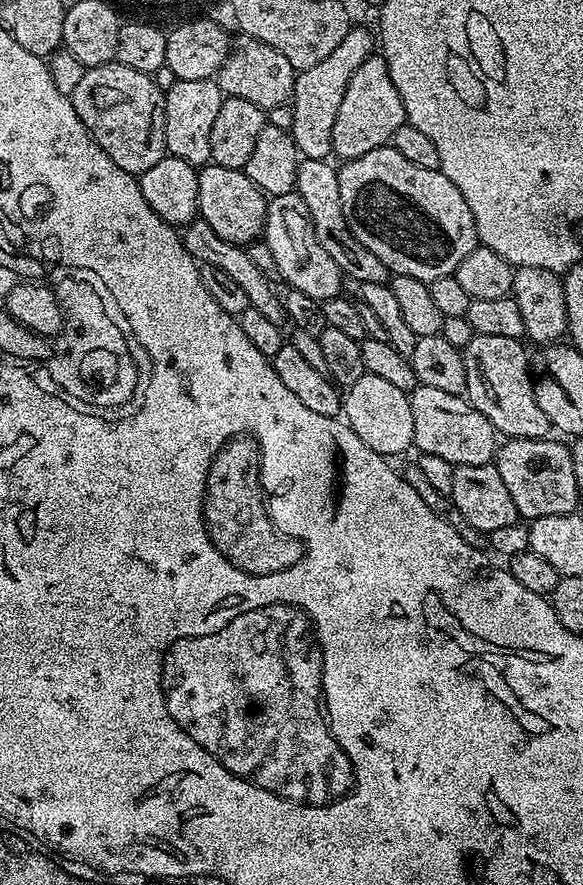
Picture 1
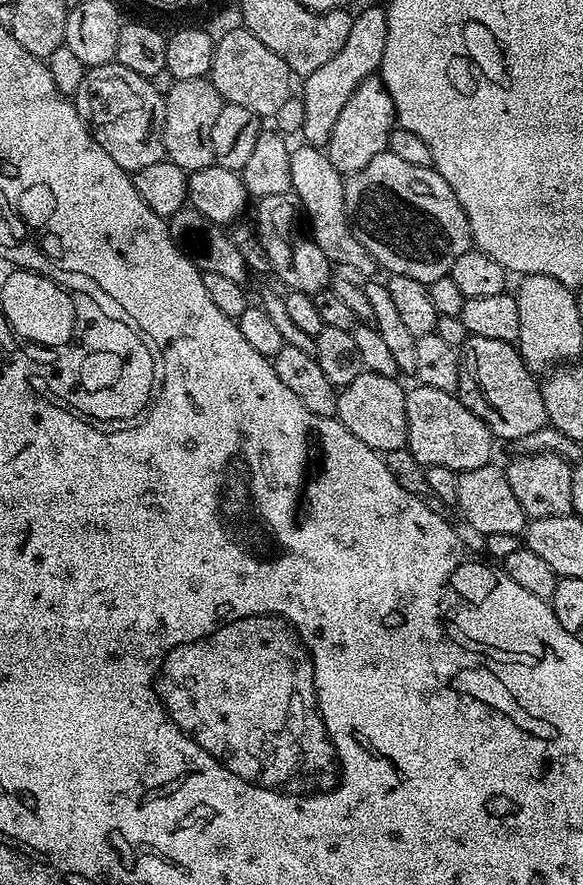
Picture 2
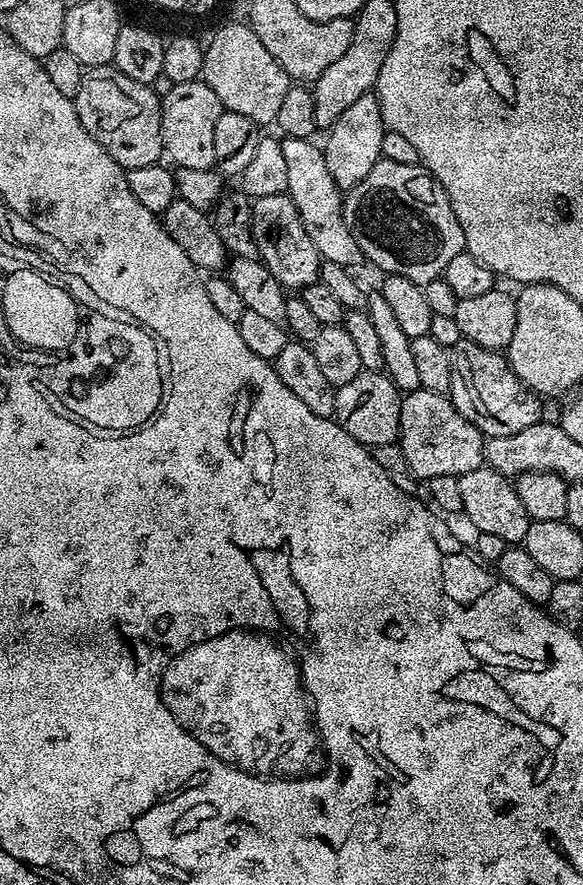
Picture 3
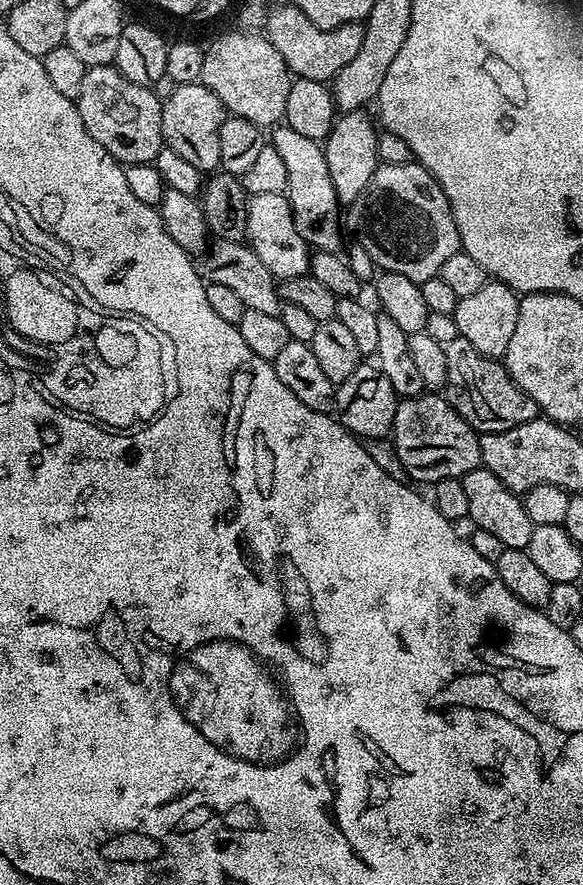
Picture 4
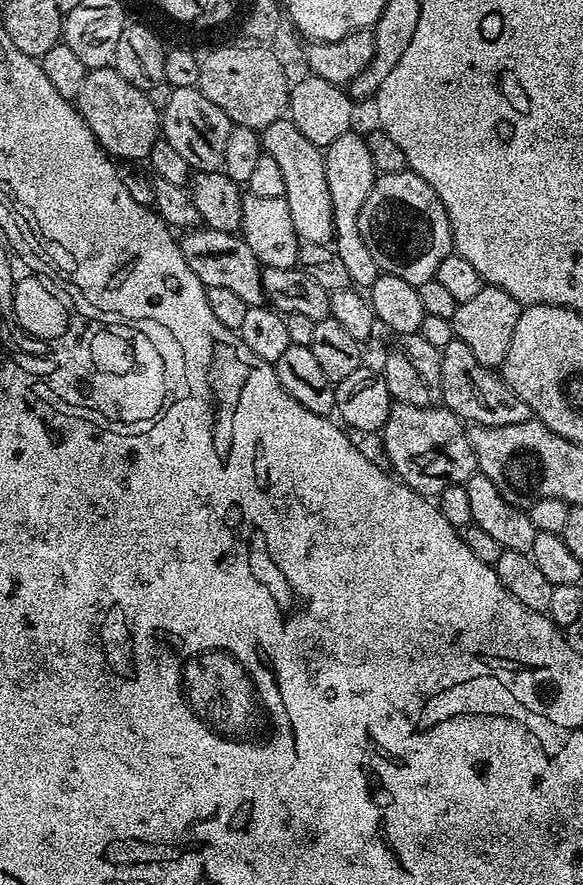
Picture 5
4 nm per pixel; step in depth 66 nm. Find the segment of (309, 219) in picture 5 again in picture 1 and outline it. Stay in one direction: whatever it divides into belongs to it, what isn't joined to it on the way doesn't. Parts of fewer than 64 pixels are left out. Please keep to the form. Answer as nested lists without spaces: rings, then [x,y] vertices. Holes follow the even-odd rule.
[[[301,159],[296,175],[295,192],[306,202],[306,210],[310,210],[310,222],[314,222],[314,234],[318,234],[318,242],[322,242],[322,250],[338,262],[340,271],[349,281],[356,280],[357,285],[366,282],[378,282],[388,284],[390,273],[382,258],[370,254],[358,238],[354,238],[352,227],[348,224],[346,214],[342,210],[342,193],[338,191],[338,171],[331,168],[328,160]]]

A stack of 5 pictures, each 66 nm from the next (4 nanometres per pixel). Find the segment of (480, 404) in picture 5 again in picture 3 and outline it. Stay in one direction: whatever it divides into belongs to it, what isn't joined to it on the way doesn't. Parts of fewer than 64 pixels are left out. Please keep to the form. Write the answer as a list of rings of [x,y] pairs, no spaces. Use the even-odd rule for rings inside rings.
[[[462,338],[450,352],[454,357],[451,402],[458,414],[462,414],[462,418],[469,420],[485,437],[518,434],[518,430],[527,430],[541,423],[541,397],[530,391],[518,374],[514,374],[503,351],[495,352]]]

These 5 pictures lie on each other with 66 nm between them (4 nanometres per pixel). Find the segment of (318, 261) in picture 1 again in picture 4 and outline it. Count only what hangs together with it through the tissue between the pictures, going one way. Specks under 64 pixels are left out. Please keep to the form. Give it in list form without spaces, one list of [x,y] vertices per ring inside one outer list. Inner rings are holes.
[[[254,194],[248,197],[246,218],[247,243],[262,258],[262,266],[270,270],[277,281],[307,276],[310,272],[310,249],[294,226],[294,214],[285,194]]]

